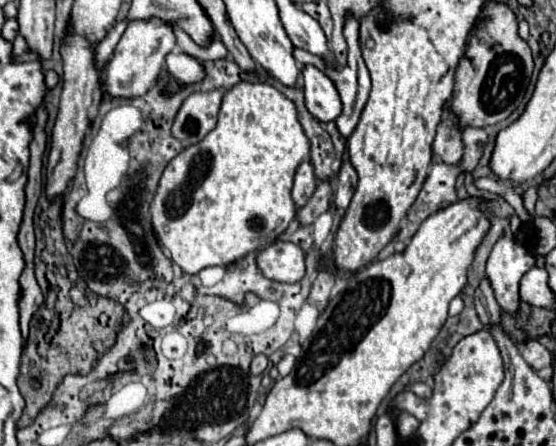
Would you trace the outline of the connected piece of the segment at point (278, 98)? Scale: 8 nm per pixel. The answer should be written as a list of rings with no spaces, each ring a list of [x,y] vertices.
[[[236,83],[224,93],[216,127],[202,141],[178,153],[160,177],[156,197],[150,205],[152,225],[160,245],[184,273],[196,275],[204,267],[236,263],[250,251],[270,243],[276,237],[276,229],[282,233],[296,215],[290,189],[296,167],[308,159],[308,153],[310,141],[298,121],[294,101],[268,83]]]

